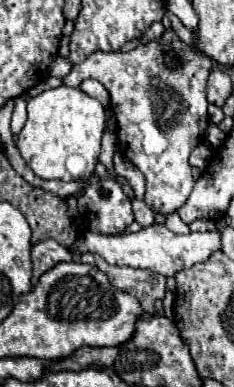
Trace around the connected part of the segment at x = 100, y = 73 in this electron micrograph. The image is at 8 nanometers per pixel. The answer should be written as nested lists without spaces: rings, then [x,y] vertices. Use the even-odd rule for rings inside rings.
[[[166,30],[162,44],[154,40],[130,52],[94,52],[82,64],[72,66],[72,72],[62,80],[64,86],[78,88],[82,80],[96,78],[110,92],[110,106],[118,120],[118,152],[144,174],[144,202],[154,210],[158,224],[166,222],[166,214],[178,212],[192,192],[194,178],[188,158],[196,144],[202,142],[202,132],[210,124],[206,112],[206,80],[210,68],[212,62],[208,56],[194,54],[174,32]],[[166,46],[182,54],[184,68],[170,70],[164,66],[162,50]],[[160,118],[168,122],[160,122]]]

